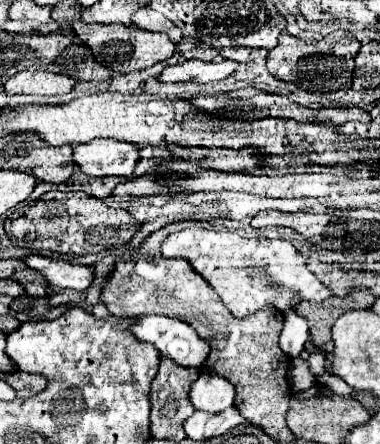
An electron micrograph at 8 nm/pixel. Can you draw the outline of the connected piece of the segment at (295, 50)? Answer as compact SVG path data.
M335 31L315 43L305 43L293 35L281 35L277 47L267 55L267 69L275 79L291 81L299 89L331 97L331 107L339 107L339 103L347 101L345 93L353 85L353 59L359 47L359 41L347 31Z

